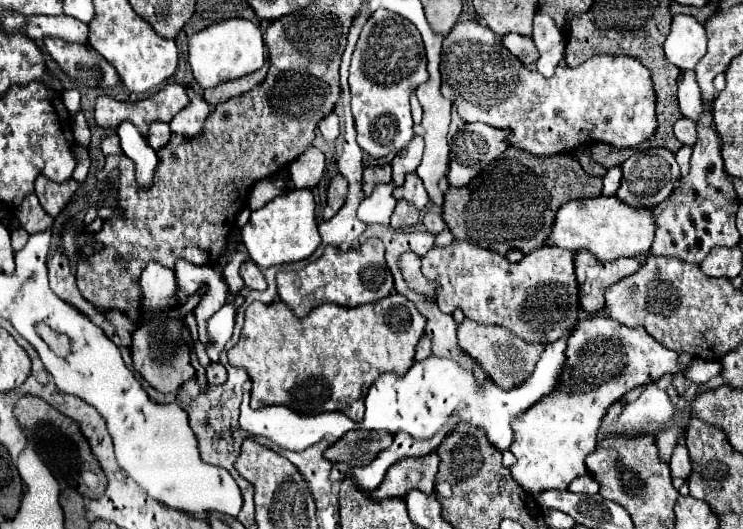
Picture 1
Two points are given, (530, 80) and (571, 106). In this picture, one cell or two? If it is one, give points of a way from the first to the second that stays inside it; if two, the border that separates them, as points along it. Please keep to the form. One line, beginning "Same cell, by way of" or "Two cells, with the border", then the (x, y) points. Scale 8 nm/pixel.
Same cell, by way of (557, 101)

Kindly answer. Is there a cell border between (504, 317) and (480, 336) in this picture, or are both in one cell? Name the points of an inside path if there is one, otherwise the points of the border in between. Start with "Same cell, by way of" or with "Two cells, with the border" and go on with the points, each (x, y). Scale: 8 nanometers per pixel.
Two cells, with the border (466, 318), (484, 326), (498, 325), (499, 327), (504, 327), (529, 343), (535, 342), (544, 346)

